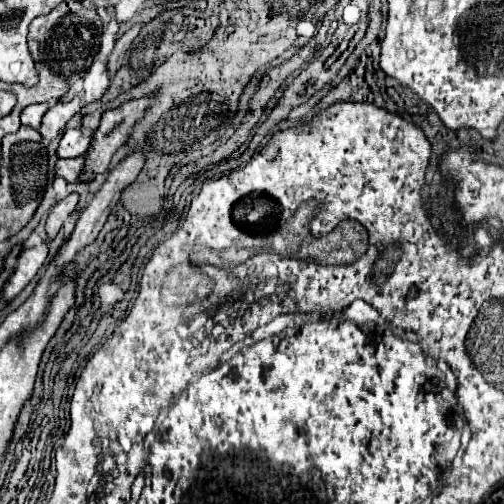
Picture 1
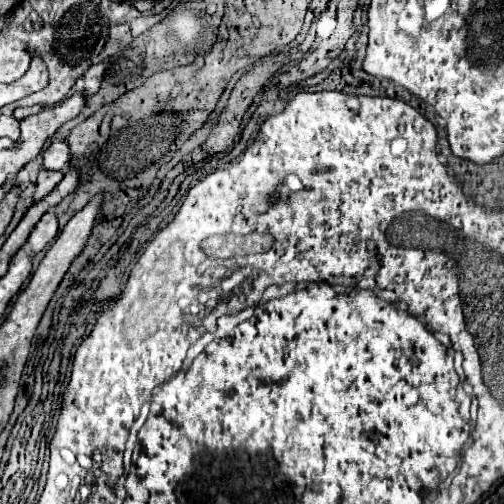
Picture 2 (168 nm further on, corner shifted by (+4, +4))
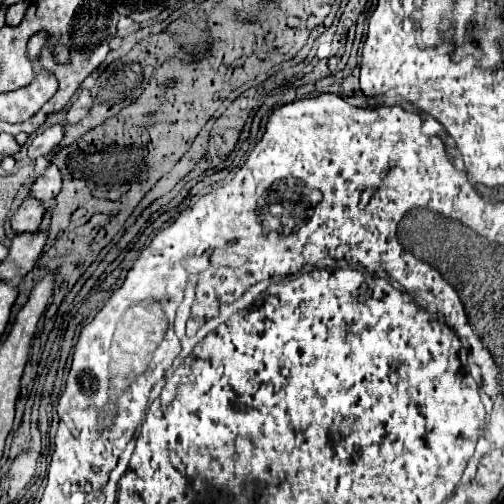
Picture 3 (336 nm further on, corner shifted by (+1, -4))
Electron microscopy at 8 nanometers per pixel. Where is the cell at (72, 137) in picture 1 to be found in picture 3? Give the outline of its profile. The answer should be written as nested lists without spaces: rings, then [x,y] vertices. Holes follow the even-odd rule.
[[[51,164],[51,166],[43,172],[43,176],[35,178],[29,196],[37,198],[43,208],[49,208],[51,202],[57,198],[59,190],[61,190],[61,172],[57,170],[55,164]]]

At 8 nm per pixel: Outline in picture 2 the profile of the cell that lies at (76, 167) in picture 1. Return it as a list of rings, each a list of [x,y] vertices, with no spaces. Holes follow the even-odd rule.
[[[40,170],[38,174],[38,186],[36,186],[36,192],[34,192],[34,200],[40,200],[44,198],[48,192],[54,190],[54,186],[62,180],[62,172],[46,172],[46,170]]]

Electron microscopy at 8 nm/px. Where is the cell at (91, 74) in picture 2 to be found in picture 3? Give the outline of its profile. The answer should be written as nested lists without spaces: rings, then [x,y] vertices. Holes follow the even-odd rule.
[[[81,90],[79,96],[77,96],[77,100],[75,100],[75,102],[71,104],[71,108],[67,110],[65,122],[67,122],[67,124],[77,124],[77,122],[81,122],[81,120],[87,116],[89,110],[91,110],[91,94],[89,94],[87,90]]]

